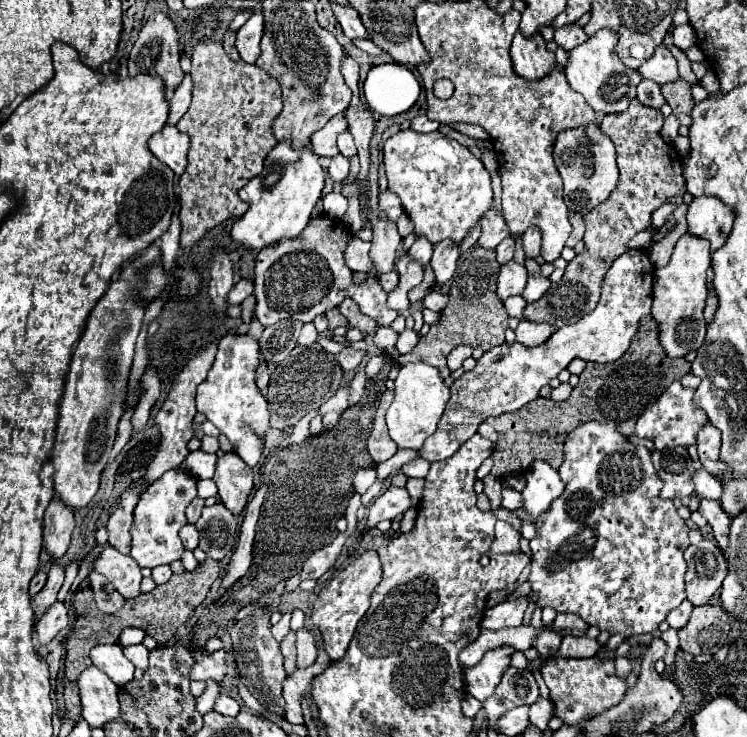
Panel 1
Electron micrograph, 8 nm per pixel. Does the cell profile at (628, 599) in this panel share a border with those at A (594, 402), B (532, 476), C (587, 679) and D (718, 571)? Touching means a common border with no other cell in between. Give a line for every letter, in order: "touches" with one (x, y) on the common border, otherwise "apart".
A: touches (585, 422)
B: touches (551, 503)
C: apart
D: touches (685, 570)

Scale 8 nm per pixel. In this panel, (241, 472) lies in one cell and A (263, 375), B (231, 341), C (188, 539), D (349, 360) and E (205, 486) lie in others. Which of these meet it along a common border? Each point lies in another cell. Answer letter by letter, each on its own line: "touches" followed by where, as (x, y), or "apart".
A: apart
B: touches (242, 459)
C: apart
D: apart
E: touches (216, 486)

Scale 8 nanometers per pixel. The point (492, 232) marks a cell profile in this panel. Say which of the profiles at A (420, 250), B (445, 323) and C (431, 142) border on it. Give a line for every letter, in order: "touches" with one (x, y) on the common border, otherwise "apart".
A: apart
B: touches (485, 248)
C: touches (483, 214)

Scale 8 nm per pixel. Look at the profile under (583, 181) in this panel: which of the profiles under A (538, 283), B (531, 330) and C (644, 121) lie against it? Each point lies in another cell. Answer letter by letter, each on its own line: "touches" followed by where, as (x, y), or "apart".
A: apart
B: apart
C: touches (617, 169)

